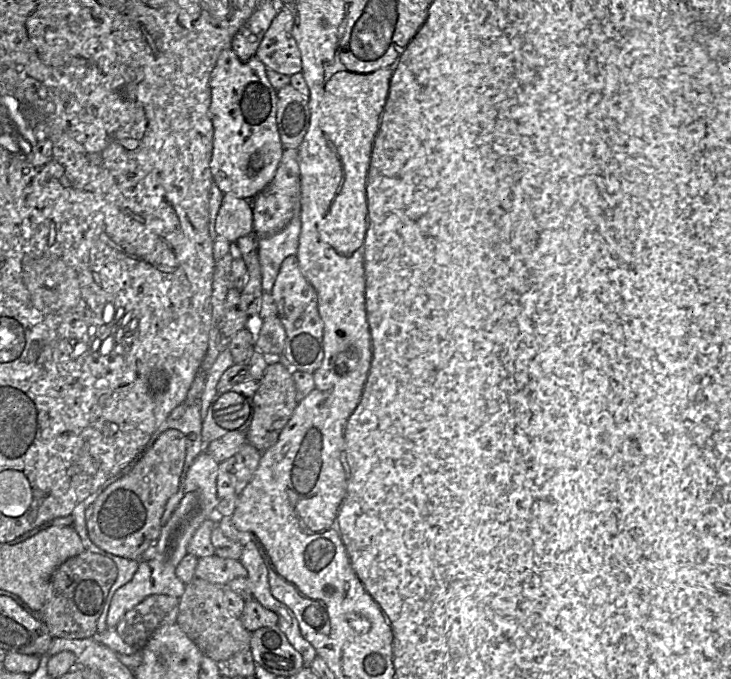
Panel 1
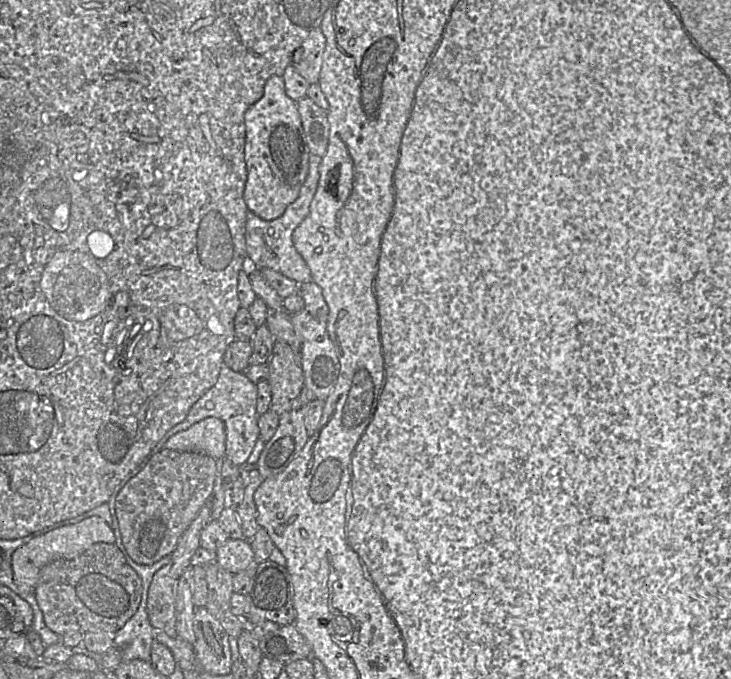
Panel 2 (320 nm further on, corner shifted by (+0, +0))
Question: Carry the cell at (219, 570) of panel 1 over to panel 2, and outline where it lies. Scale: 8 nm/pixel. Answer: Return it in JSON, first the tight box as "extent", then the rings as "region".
{"extent":[215,539,255,574],"region":[[[227,539],[216,551],[215,562],[231,574],[253,567],[255,555],[247,539]]]}

